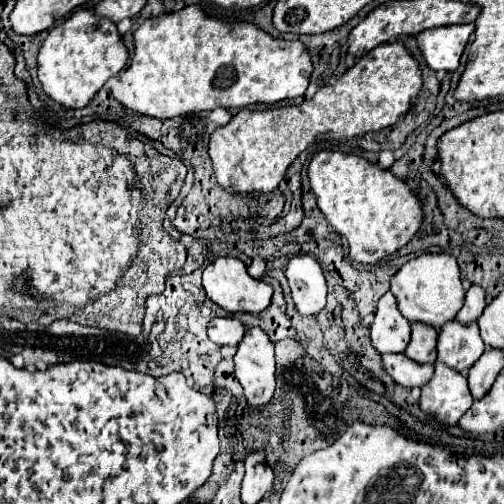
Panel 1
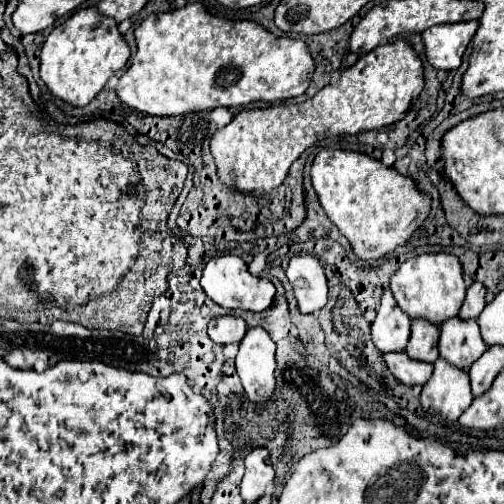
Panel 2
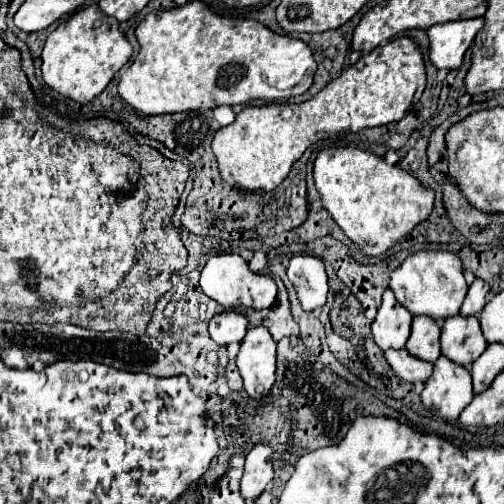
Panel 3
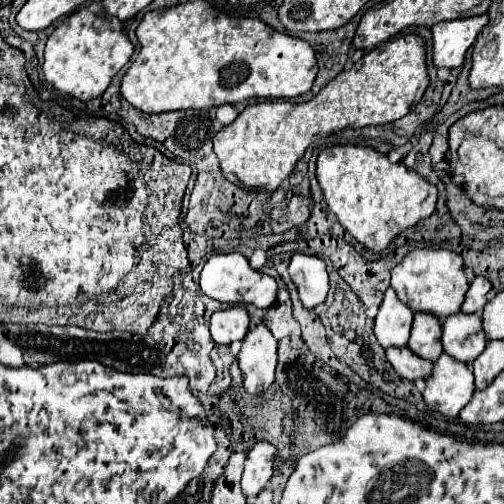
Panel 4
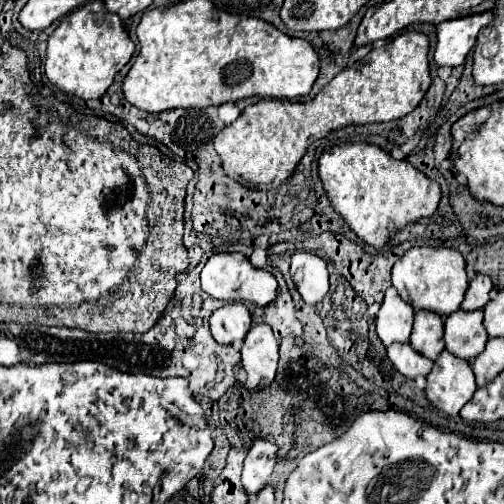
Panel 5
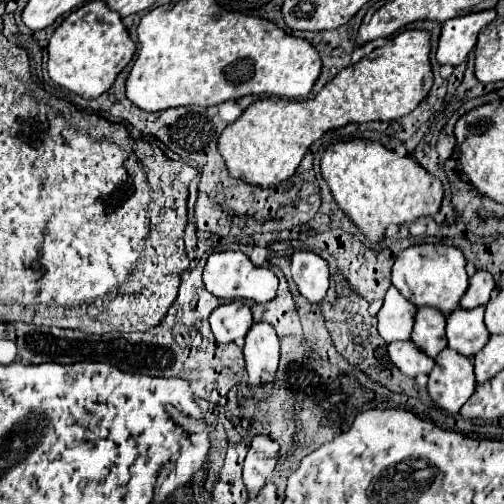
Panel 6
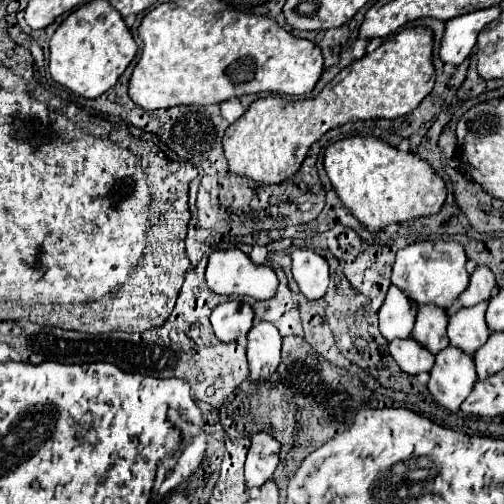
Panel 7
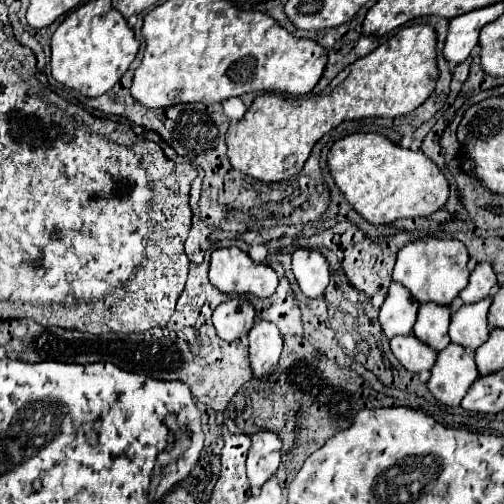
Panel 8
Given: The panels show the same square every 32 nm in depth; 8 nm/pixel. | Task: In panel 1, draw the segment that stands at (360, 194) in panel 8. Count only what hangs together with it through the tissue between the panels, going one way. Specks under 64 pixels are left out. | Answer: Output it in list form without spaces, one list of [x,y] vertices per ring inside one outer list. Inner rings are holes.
[[[322,150],[310,166],[312,192],[326,220],[348,240],[350,256],[362,264],[374,264],[406,246],[424,220],[424,206],[410,186],[378,164],[346,152]]]

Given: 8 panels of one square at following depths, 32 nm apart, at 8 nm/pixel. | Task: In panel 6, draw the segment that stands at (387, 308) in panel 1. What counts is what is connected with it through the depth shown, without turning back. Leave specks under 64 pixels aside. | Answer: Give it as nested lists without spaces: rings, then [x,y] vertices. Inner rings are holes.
[[[390,286],[384,304],[378,312],[378,332],[386,340],[386,344],[394,340],[410,340],[414,316],[416,316],[416,306],[408,304],[408,300],[400,296],[398,288]]]

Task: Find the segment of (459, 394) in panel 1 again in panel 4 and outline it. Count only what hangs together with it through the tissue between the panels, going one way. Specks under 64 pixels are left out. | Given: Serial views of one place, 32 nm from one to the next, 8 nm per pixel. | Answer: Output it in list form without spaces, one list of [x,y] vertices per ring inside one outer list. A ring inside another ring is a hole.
[[[442,352],[434,362],[432,374],[426,378],[426,404],[448,418],[456,418],[458,412],[472,400],[472,394],[474,376],[468,364],[460,364],[460,360],[452,360],[452,356]]]

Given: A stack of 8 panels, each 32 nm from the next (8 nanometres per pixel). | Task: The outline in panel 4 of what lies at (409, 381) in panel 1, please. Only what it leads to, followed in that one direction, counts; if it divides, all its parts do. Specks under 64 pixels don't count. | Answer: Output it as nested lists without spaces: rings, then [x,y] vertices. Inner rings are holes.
[[[404,346],[404,348],[388,348],[386,356],[388,356],[390,364],[396,368],[396,372],[406,380],[414,382],[416,378],[428,378],[430,372],[432,372],[432,362],[412,354],[408,346]]]

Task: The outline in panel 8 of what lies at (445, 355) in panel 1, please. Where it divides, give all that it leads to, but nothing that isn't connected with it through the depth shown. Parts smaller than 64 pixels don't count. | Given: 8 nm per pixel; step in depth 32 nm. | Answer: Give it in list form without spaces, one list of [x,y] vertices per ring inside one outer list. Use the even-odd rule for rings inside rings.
[[[492,298],[478,300],[478,304],[464,304],[458,312],[452,314],[450,322],[450,338],[456,344],[462,344],[466,350],[476,350],[480,344],[488,340],[490,326],[488,326],[488,308]]]

